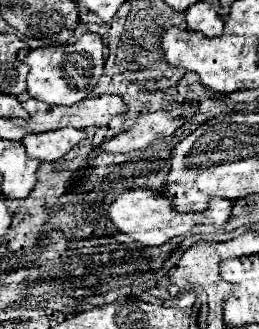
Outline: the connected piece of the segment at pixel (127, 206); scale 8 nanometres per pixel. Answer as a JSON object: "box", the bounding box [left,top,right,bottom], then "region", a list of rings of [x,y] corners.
{"box":[108,189,232,247],"region":[[[134,189],[134,191],[124,191],[108,209],[108,219],[114,223],[114,227],[120,233],[126,233],[128,237],[132,237],[134,241],[138,241],[140,245],[148,245],[148,247],[158,247],[162,243],[166,243],[168,239],[176,237],[176,235],[188,235],[190,227],[198,225],[198,223],[212,223],[212,225],[224,225],[230,217],[232,211],[232,201],[228,199],[212,199],[208,203],[208,209],[200,211],[200,213],[178,213],[170,207],[170,201],[156,191],[148,191],[148,189]]]}

